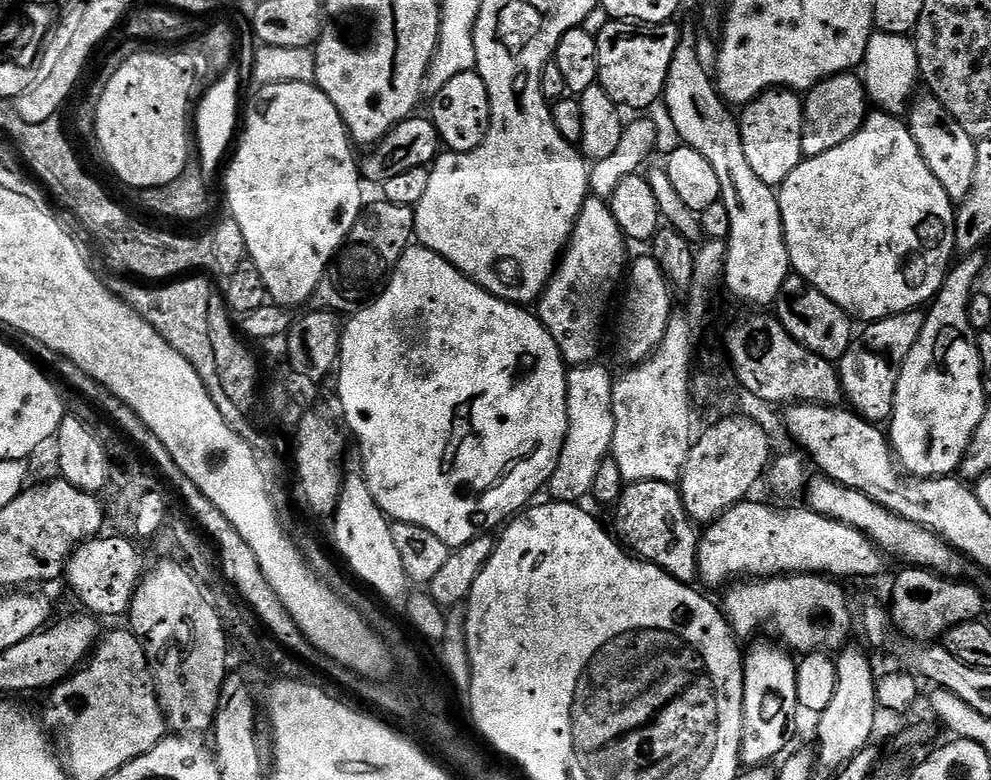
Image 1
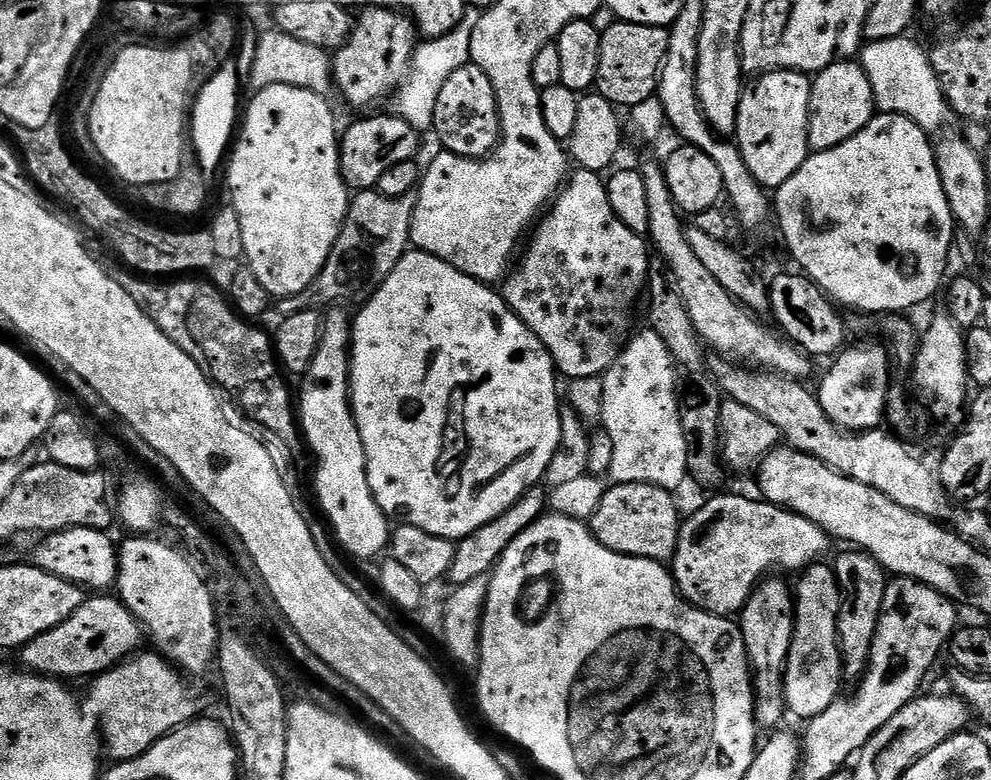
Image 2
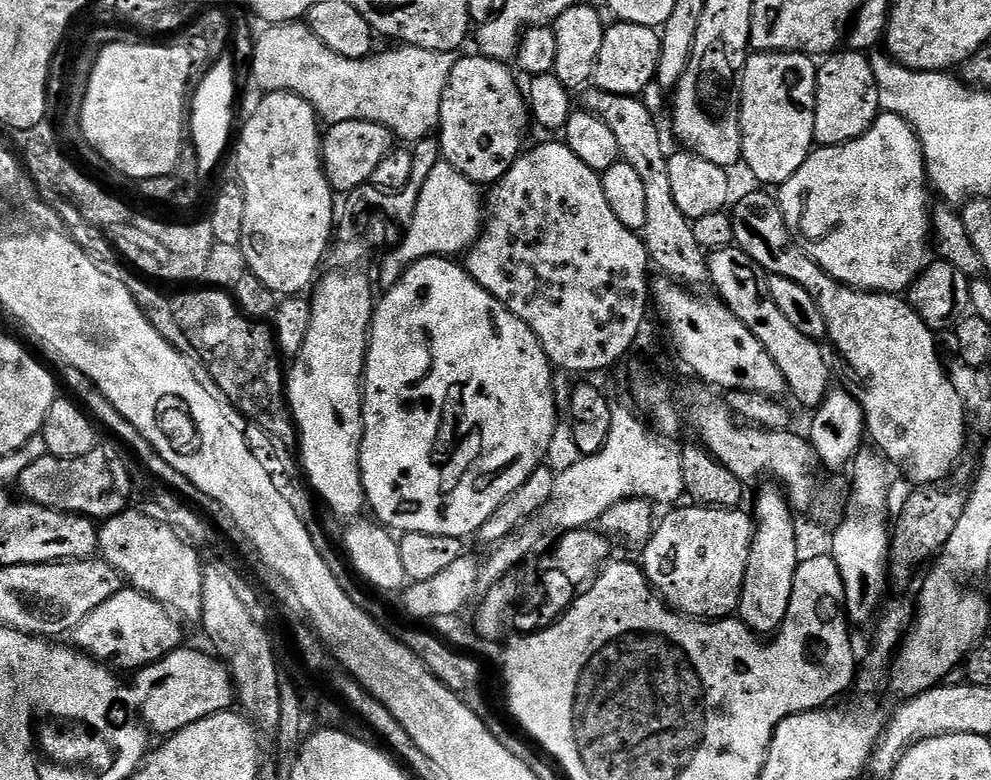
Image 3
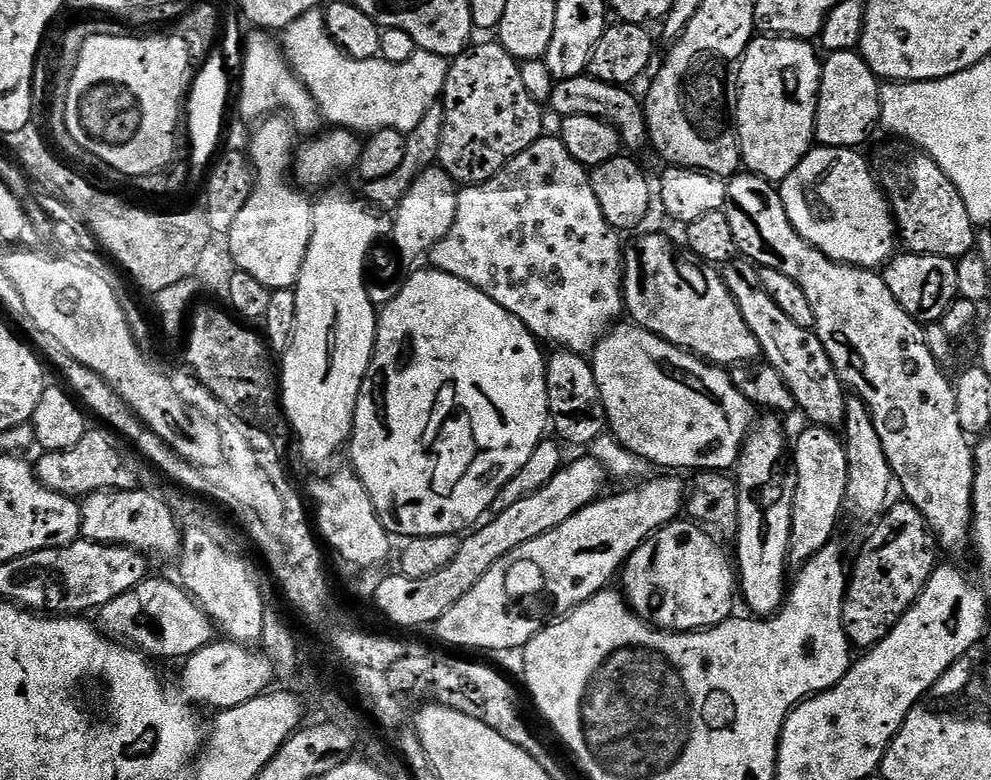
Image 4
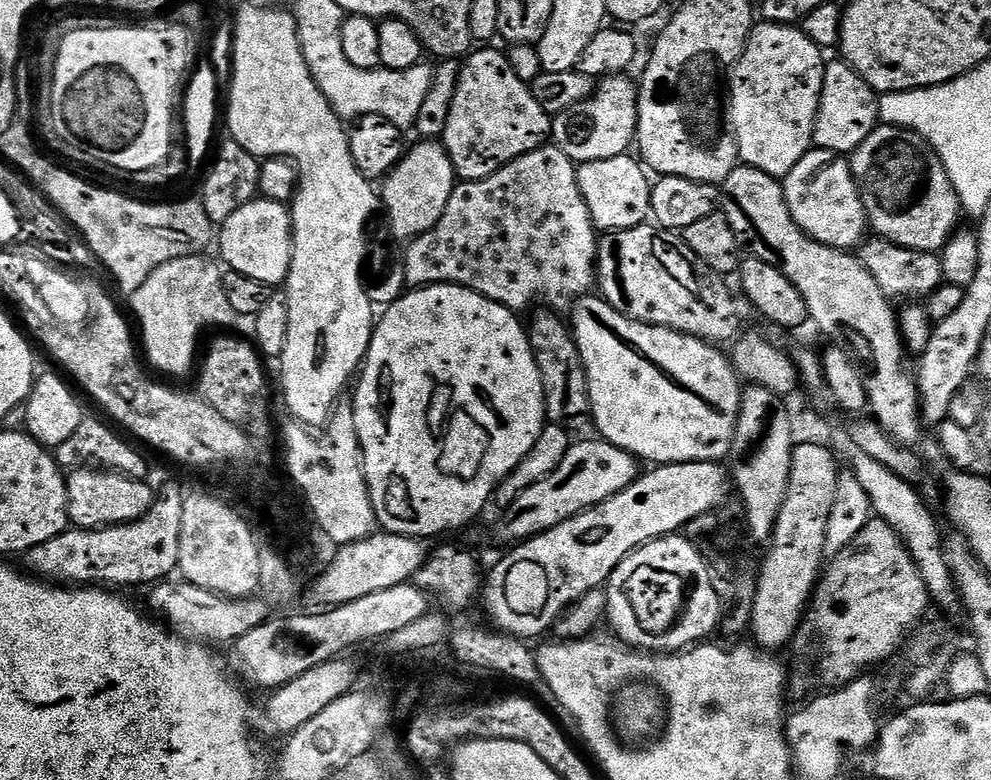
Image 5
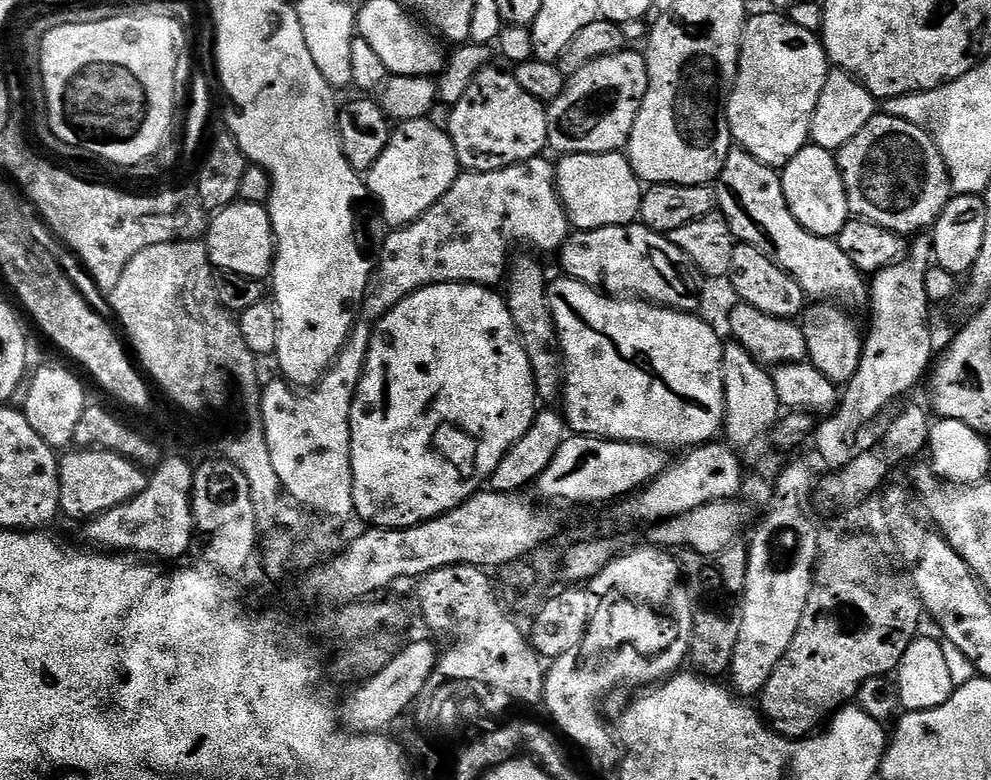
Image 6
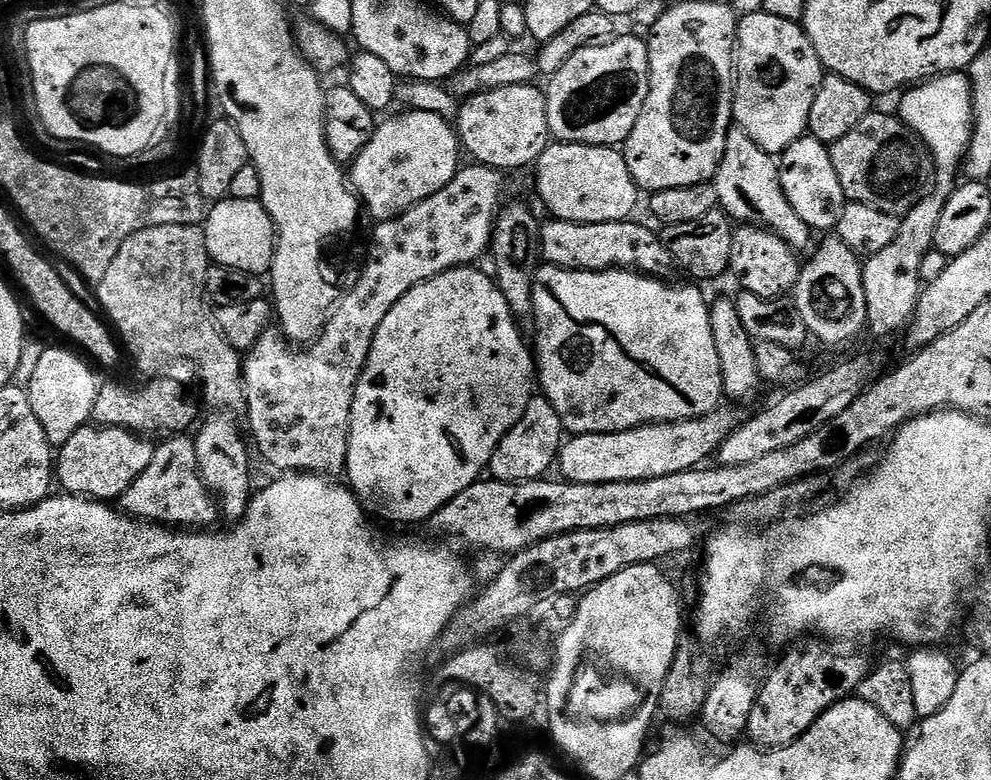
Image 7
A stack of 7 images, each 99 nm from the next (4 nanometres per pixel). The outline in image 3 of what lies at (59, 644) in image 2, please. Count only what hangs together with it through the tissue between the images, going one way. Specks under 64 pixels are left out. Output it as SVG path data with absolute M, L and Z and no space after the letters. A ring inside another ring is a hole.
M124 586L118 594L114 594L114 598L106 598L98 610L90 610L90 614L86 614L86 618L82 618L82 622L78 622L78 626L70 633L70 640L84 655L121 673L132 674L166 658L181 647L180 628L181 621L157 600L131 586Z

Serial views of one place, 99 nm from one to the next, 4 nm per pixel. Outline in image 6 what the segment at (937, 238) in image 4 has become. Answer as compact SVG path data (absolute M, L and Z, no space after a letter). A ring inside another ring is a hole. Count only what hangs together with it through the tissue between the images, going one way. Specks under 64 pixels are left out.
M887 114L870 118L835 157L846 186L849 213L905 238L927 233L954 195L952 179L935 138L925 128L902 118Z

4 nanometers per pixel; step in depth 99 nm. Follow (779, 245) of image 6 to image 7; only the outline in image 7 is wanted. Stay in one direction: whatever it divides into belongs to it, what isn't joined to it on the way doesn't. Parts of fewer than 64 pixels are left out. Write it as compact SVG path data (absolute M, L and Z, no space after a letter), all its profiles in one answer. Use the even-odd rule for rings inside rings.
M734 126L726 134L726 150L722 154L714 183L720 199L719 207L728 215L729 220L744 226L767 228L793 250L801 250L808 243L813 243L813 229L802 222L798 214L794 214L794 206L790 206L782 190L777 157L762 150L762 146L758 146L758 142L754 142L746 130Z

